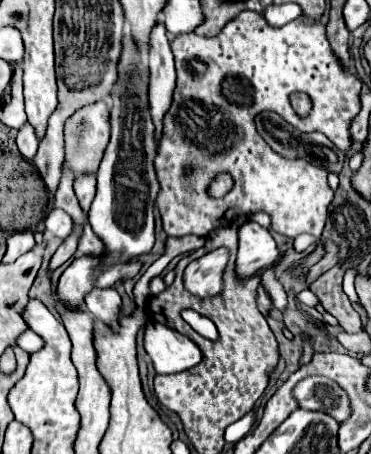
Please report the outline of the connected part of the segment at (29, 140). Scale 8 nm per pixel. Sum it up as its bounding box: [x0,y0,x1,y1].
[16,123,38,161]

